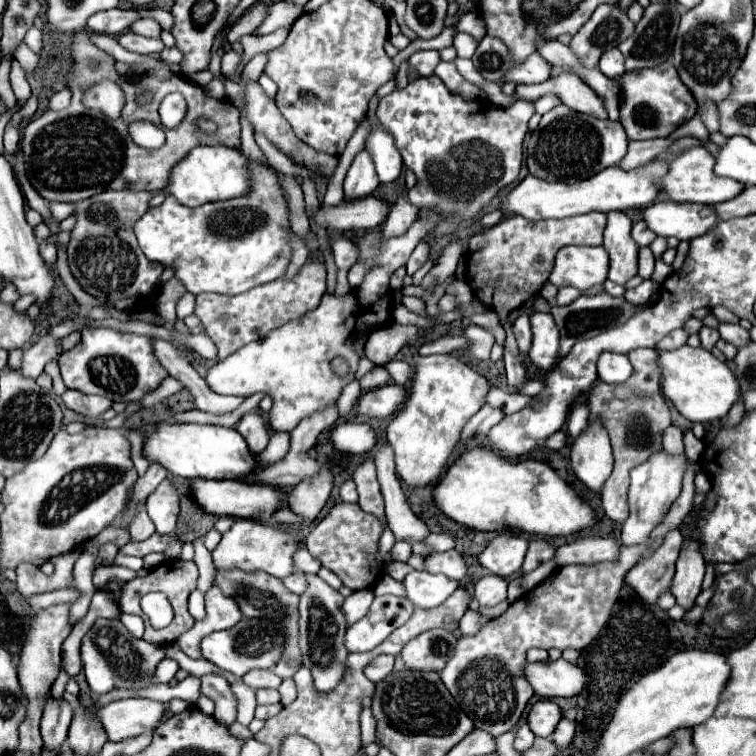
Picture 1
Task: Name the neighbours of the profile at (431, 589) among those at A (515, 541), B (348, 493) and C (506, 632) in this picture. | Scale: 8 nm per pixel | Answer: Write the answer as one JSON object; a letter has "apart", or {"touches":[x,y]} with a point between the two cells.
{"A":"apart","B":"apart","C":"apart"}

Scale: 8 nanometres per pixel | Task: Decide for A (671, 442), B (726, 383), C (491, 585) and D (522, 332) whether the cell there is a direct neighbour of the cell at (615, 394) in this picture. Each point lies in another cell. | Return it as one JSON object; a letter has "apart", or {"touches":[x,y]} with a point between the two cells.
{"A":{"touches":[662,436]},"B":{"touches":[660,381]},"C":"apart","D":"apart"}

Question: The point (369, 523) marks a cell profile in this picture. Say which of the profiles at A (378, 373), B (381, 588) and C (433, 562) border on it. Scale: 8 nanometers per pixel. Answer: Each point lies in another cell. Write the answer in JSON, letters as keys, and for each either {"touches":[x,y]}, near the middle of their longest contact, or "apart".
{"A":"apart","B":{"touches":[377,580]},"C":"apart"}

